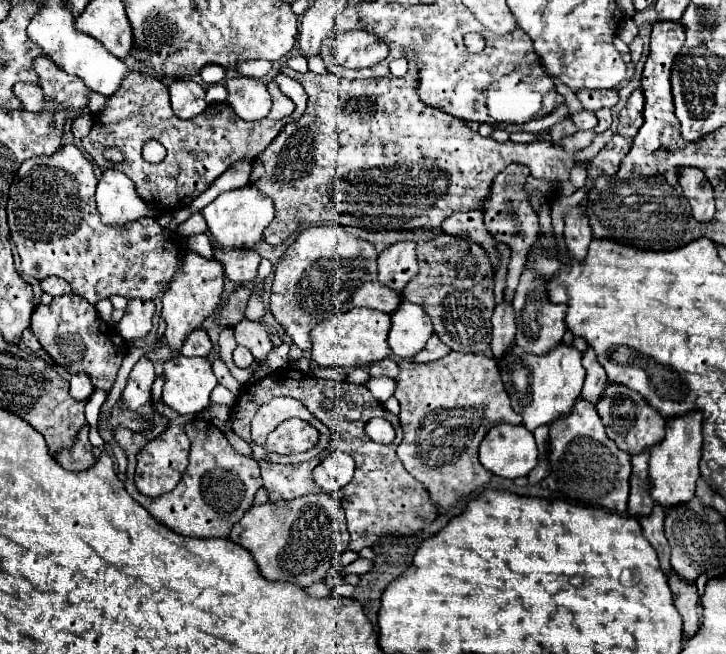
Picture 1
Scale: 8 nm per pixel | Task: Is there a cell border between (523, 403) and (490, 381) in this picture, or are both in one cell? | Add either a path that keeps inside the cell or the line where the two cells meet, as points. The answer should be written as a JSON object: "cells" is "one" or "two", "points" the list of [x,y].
{"cells":"two","points":[[498,365],[506,392],[508,393],[508,396],[511,400],[512,408],[518,414],[522,415],[522,425]]}

